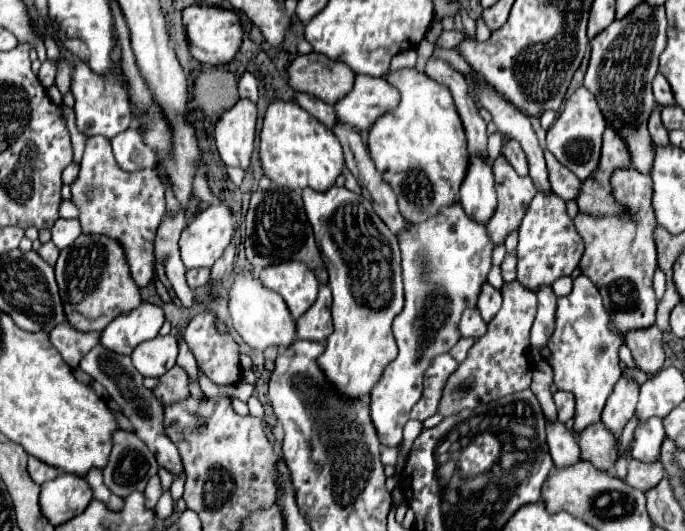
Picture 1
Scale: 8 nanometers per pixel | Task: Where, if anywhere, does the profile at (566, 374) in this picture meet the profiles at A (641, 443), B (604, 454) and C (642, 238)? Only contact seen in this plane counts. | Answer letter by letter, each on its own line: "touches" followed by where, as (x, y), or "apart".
A: apart
B: touches (586, 426)
C: touches (603, 304)

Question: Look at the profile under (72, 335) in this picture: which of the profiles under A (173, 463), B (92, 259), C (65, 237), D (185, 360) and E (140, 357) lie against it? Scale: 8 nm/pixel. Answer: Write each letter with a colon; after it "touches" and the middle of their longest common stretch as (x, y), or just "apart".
A: touches (86, 354)
B: touches (80, 330)
C: apart
D: apart
E: apart

